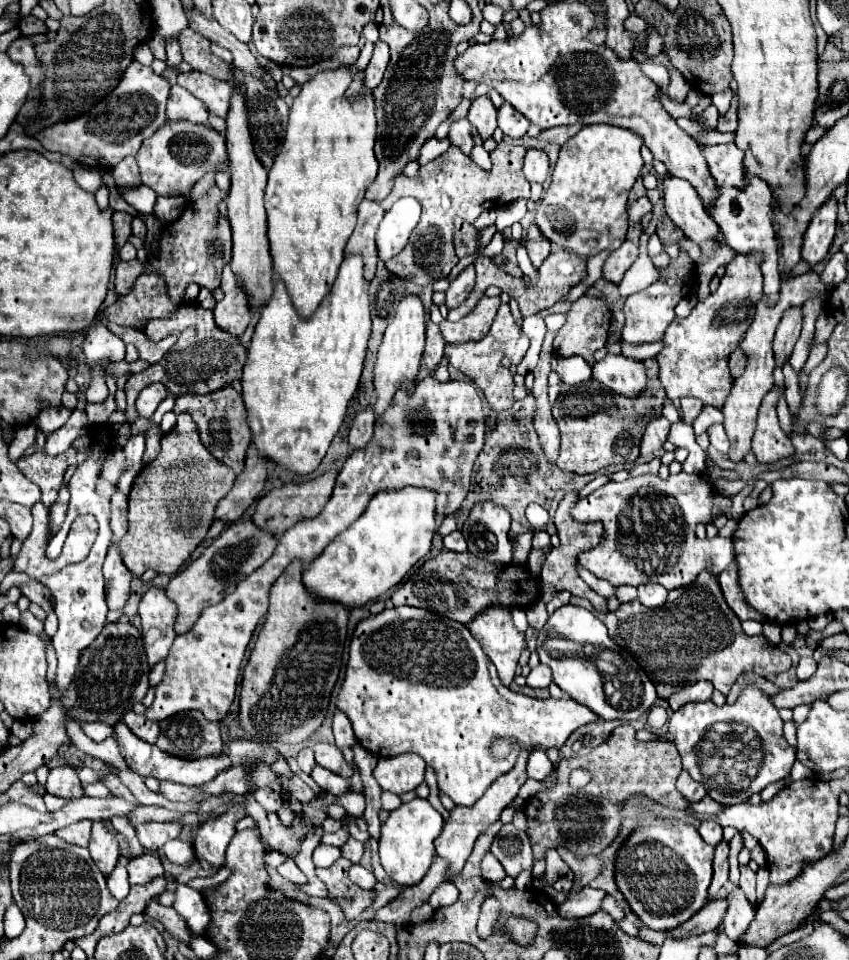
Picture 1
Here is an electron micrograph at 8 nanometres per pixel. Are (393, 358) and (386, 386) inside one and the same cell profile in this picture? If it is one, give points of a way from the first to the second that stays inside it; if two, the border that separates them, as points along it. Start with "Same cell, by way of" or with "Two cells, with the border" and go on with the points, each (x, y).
Same cell, by way of (387, 372)

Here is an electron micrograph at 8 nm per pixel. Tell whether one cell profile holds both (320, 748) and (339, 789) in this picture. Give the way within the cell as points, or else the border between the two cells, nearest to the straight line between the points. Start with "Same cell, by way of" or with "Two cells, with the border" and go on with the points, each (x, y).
Two cells, with the border (317, 764), (345, 779), (350, 779)

